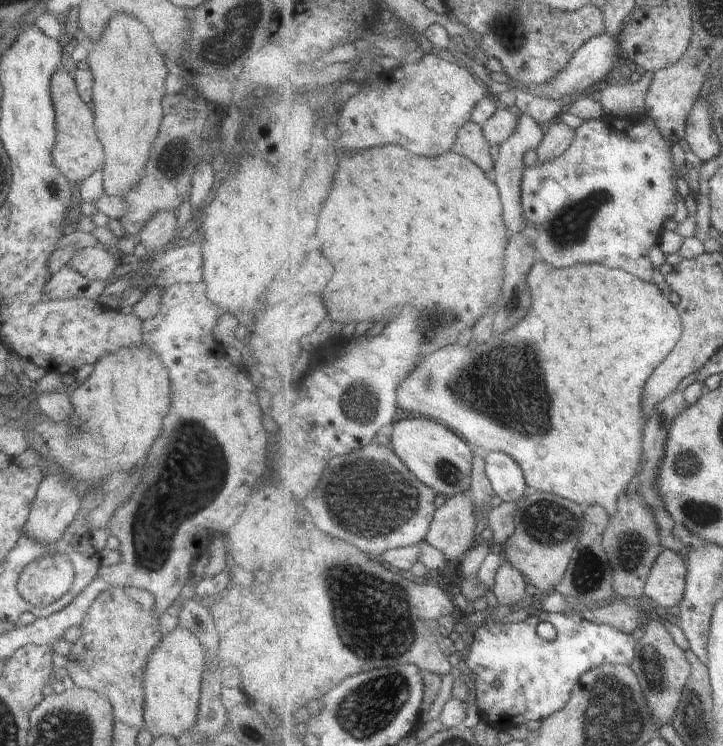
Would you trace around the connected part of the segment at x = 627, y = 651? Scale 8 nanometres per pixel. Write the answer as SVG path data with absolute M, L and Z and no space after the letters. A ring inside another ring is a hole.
M543 611L540 615L530 615L525 621L515 622L515 623L485 623L477 629L474 634L474 642L470 649L470 653L464 663L464 667L474 674L477 675L477 680L475 682L477 688L477 703L480 710L480 718L481 720L486 720L500 728L501 730L506 729L509 730L511 727L519 726L521 724L527 724L532 722L532 720L540 720L543 721L548 717L551 717L552 714L559 713L561 710L566 708L566 704L570 702L570 698L572 698L572 690L574 690L574 686L582 680L582 676L586 674L586 672L590 672L590 670L594 670L594 668L598 668L598 666L604 666L604 664L632 664L634 660L636 660L636 654L638 654L639 640L634 638L632 634L624 634L624 632L620 632L618 628L615 626L608 625L599 625L593 622L590 622L583 613L579 614L570 614L570 613L553 613ZM542 622L550 622L557 630L557 636L552 641L546 640L538 634L538 626L542 624ZM499 681L500 685L498 688L495 688L495 682Z

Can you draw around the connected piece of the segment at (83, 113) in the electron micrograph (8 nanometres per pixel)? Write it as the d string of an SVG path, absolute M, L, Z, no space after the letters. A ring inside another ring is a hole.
M62 68L51 76L50 94L56 125L56 142L51 152L52 164L72 184L80 183L104 165L105 152L95 129L94 113L82 102L73 75Z

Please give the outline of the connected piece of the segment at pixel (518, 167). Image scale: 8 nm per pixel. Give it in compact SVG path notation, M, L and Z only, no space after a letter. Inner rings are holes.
M521 114L520 126L516 134L500 145L500 154L495 162L497 173L496 184L500 188L503 195L504 202L504 218L507 224L510 224L509 230L512 234L520 234L526 226L524 220L524 208L522 208L523 196L523 180L525 177L526 166L524 166L524 156L526 152L537 150L545 139L546 128L541 123L537 122L532 116L528 114Z

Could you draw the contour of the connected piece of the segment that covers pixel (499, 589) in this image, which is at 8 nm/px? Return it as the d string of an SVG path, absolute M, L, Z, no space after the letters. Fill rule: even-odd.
M510 562L502 566L498 572L496 588L493 592L496 594L499 603L508 606L510 610L517 611L525 606L523 600L528 596L526 592L528 584L526 584L524 575Z

